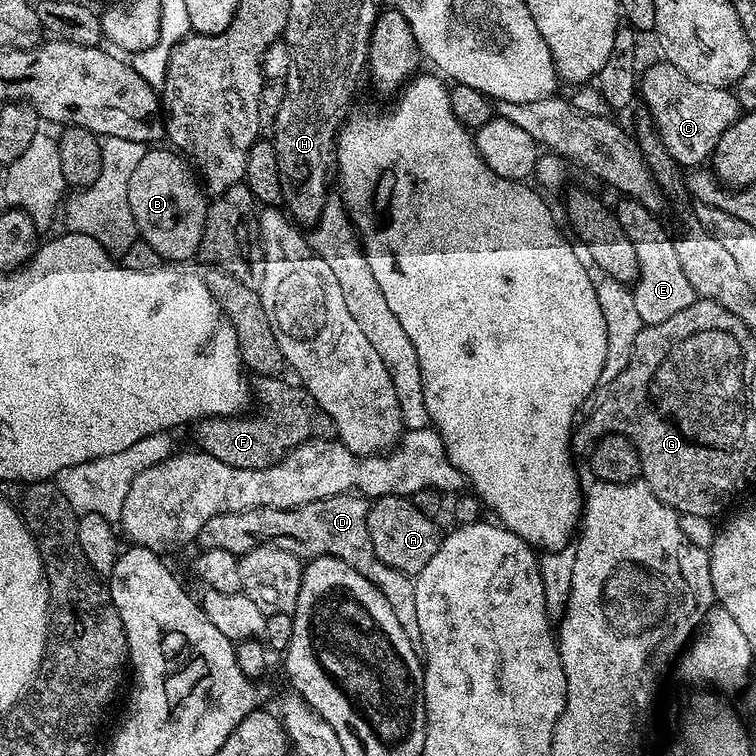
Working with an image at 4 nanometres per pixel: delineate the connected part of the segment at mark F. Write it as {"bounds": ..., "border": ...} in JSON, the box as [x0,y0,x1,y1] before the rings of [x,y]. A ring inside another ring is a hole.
{"bounds":[194,376,336,470],"border":[[[256,376],[254,380],[254,404],[256,400],[256,413],[253,416],[249,414],[237,414],[234,416],[211,416],[208,420],[197,420],[194,425],[196,431],[196,444],[195,447],[201,452],[210,454],[214,458],[218,458],[218,462],[226,462],[226,466],[238,466],[242,470],[262,470],[266,466],[274,466],[278,461],[283,458],[287,452],[293,452],[299,444],[304,444],[307,440],[326,440],[335,433],[336,427],[330,418],[330,414],[326,414],[326,410],[322,410],[322,406],[318,406],[318,402],[314,402],[314,398],[309,394],[303,386],[299,383],[291,382],[287,384],[286,381],[280,380],[276,376]]]}

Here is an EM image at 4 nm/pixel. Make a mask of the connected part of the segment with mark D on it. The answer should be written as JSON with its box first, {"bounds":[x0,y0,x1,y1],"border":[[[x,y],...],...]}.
{"bounds":[201,492,423,653],"border":[[[344,492],[341,496],[331,496],[318,502],[303,504],[297,508],[251,508],[245,512],[227,512],[218,514],[202,526],[201,534],[208,540],[208,532],[216,532],[216,540],[224,544],[224,550],[230,550],[238,558],[263,544],[272,544],[278,550],[293,552],[301,561],[307,562],[319,556],[333,556],[344,560],[358,574],[362,574],[390,602],[390,610],[398,617],[410,646],[423,653],[422,630],[418,630],[418,610],[414,606],[415,579],[399,570],[382,563],[376,557],[370,534],[367,532],[367,514],[369,501],[359,494]]]}

